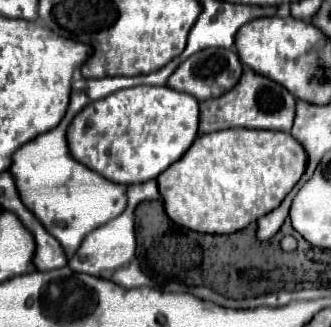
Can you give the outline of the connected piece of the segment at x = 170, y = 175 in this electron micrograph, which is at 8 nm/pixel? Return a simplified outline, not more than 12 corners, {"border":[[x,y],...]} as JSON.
{"border":[[287,132],[201,134],[157,178],[167,216],[233,234],[305,170]]}

